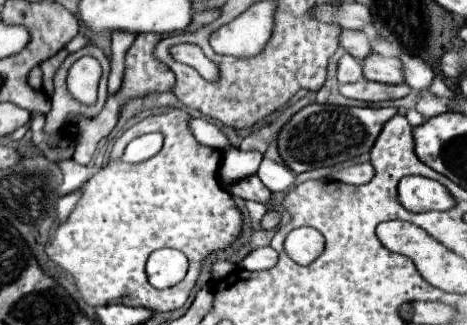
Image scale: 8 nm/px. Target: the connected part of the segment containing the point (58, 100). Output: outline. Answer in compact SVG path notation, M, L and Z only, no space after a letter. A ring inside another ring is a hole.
M85 46L79 52L67 56L65 62L59 66L59 70L53 76L53 96L51 96L51 110L49 110L47 122L45 122L45 134L63 134L71 116L95 118L103 108L103 94L107 94L107 76L109 76L109 60L105 58L105 54L99 48ZM85 54L97 58L103 64L103 76L101 76L101 84L99 84L99 100L93 106L83 106L77 100L73 100L71 94L67 92L67 84L65 84L69 66Z

